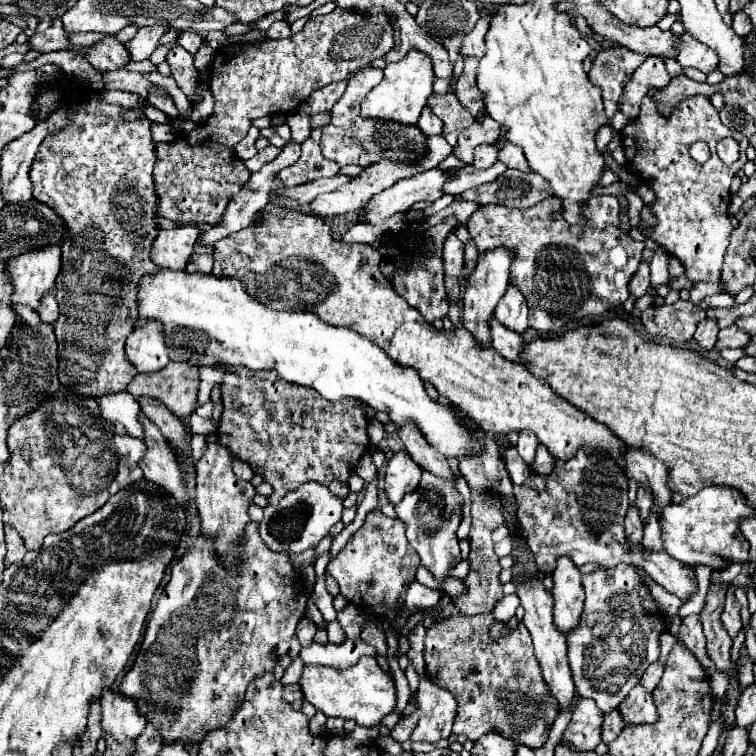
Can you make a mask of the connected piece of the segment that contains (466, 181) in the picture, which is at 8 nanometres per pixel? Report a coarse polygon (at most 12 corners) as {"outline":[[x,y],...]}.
{"outline":[[504,162],[488,170],[466,166],[444,184],[446,194],[478,188],[504,174]]}

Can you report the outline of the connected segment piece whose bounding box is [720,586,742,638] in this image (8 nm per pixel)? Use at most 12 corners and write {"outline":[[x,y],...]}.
{"outline":[[726,594],[722,624],[730,638],[742,628],[740,606],[732,594]]}

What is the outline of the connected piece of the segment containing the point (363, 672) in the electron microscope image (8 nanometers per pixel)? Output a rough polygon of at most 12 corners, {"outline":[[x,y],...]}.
{"outline":[[376,658],[304,666],[304,700],[328,718],[376,726],[396,708]]}

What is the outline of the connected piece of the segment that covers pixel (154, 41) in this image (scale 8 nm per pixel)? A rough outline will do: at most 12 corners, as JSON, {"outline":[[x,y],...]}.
{"outline":[[142,26],[126,42],[132,60],[146,60],[170,26]]}

